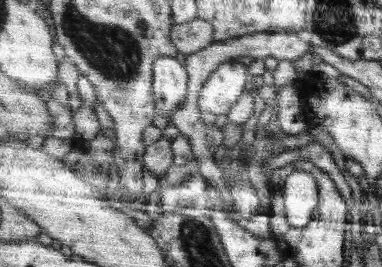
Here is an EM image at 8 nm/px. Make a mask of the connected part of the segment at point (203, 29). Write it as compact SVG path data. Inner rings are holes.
M201 17L184 23L175 23L171 28L171 40L177 50L185 55L192 55L201 51L215 40L215 25Z

